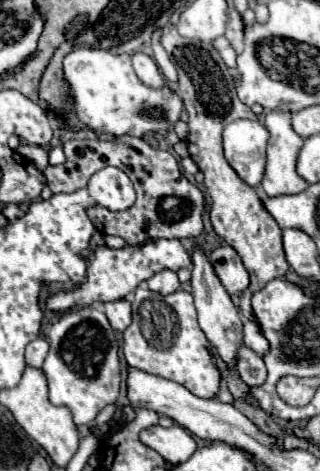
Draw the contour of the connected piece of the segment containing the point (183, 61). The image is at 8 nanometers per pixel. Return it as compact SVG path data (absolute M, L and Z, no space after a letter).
M170 20L170 24L164 26L160 44L168 52L168 56L174 60L178 70L178 94L184 100L184 108L188 112L188 152L192 160L198 164L200 172L204 174L204 186L212 198L210 204L210 220L214 226L214 232L230 244L242 258L244 268L250 274L250 286L240 296L240 310L244 318L250 318L252 322L258 322L250 298L254 292L264 288L270 280L282 278L288 272L288 262L284 258L282 250L282 230L276 224L276 220L268 214L268 210L262 208L262 200L256 192L256 188L244 184L240 176L236 176L234 168L228 164L222 152L220 136L224 130L224 120L228 118L252 118L258 120L258 116L240 102L236 94L236 86L232 82L232 76L228 72L228 66L224 64L220 52L214 48L214 44L206 44L202 40L190 40L176 32L176 22Z

